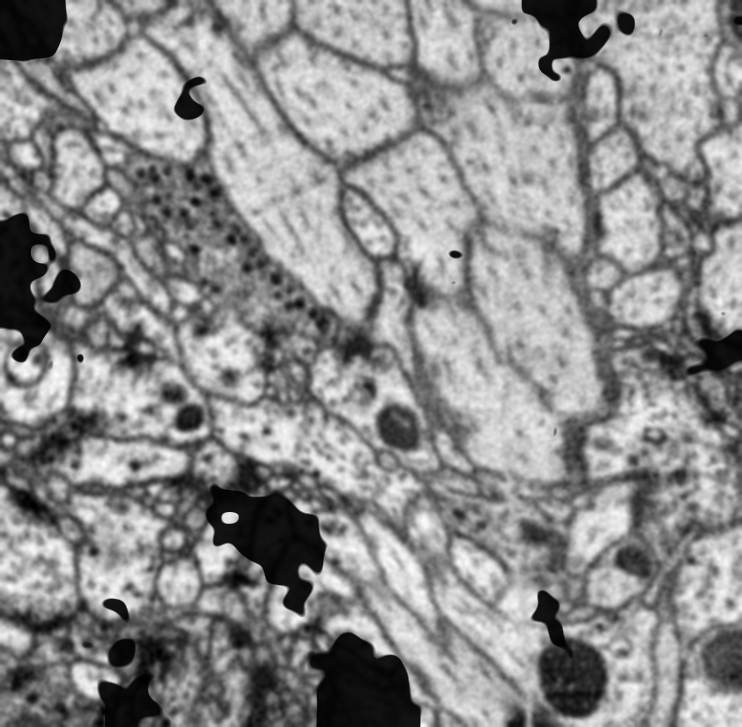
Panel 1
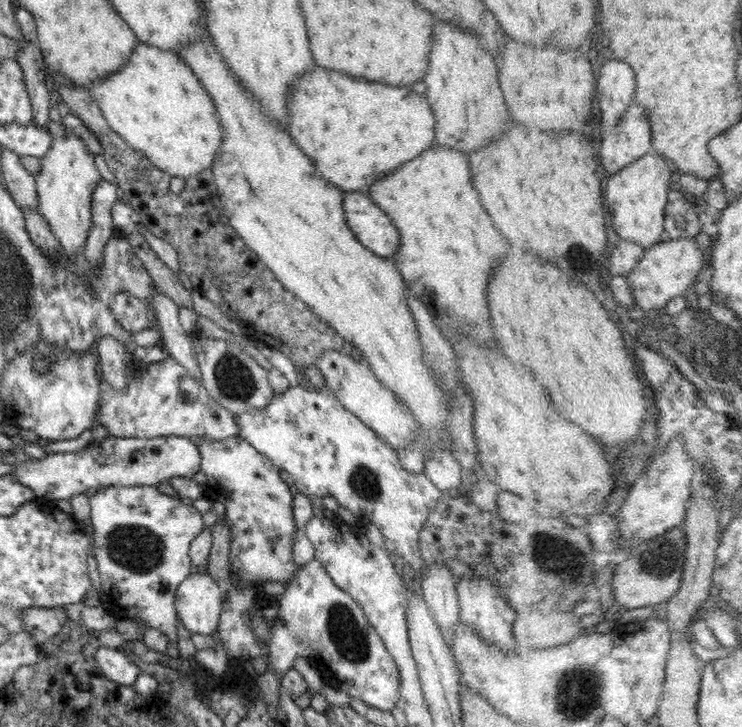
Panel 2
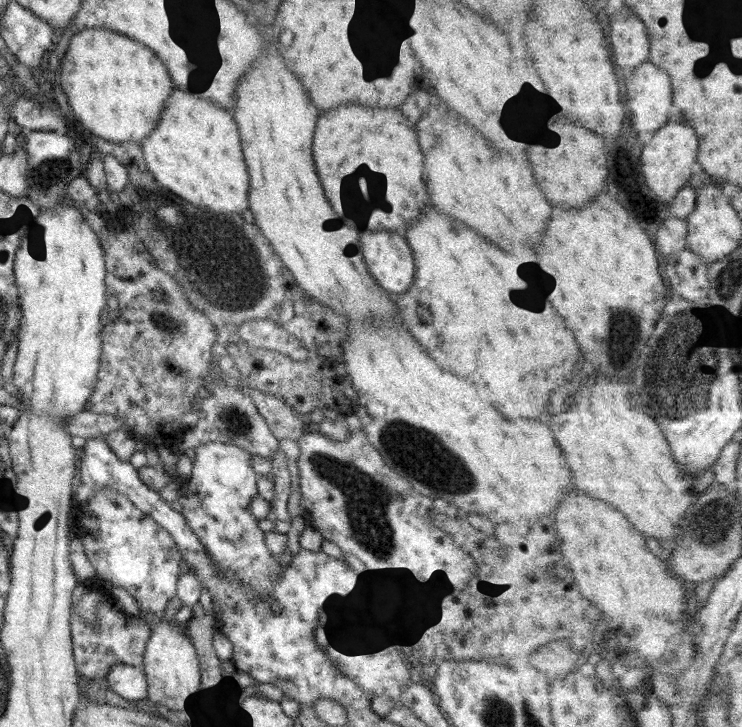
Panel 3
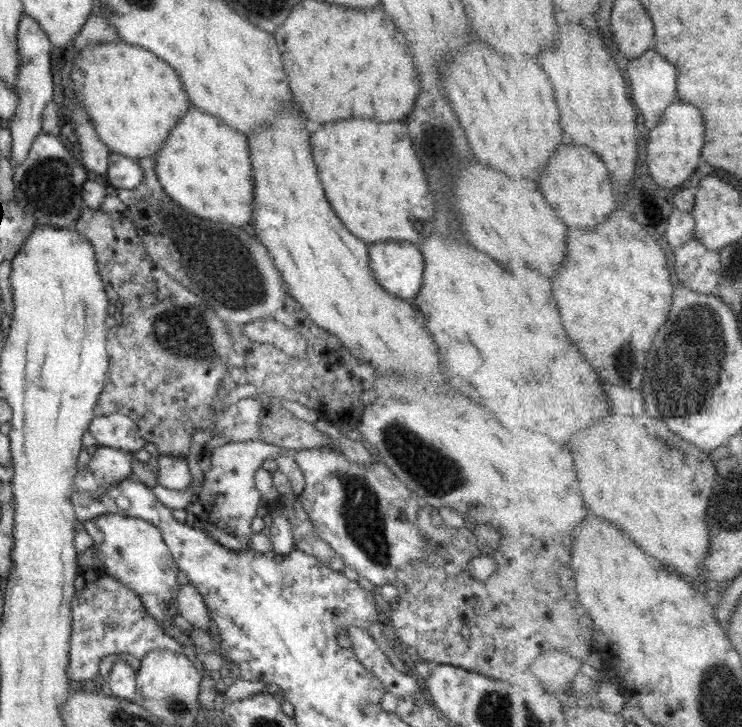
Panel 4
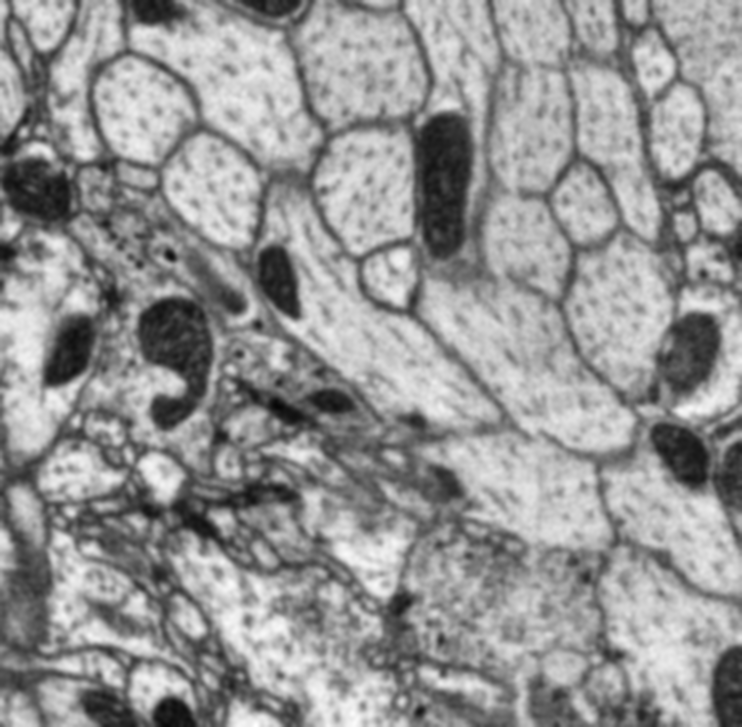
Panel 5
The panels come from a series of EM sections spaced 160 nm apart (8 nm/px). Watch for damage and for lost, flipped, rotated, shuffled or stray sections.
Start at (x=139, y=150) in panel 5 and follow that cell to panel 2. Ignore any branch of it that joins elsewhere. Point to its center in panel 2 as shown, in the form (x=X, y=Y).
(x=79, y=35)

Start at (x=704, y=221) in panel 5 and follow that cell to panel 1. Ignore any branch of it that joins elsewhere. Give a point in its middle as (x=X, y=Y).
(x=646, y=302)

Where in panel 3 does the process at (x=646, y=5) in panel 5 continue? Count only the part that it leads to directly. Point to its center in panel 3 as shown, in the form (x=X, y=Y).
(x=631, y=45)

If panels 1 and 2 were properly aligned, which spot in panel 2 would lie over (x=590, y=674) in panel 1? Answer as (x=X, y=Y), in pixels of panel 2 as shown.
(x=597, y=681)

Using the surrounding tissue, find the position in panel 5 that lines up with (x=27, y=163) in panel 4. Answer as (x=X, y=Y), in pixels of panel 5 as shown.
(x=18, y=160)

